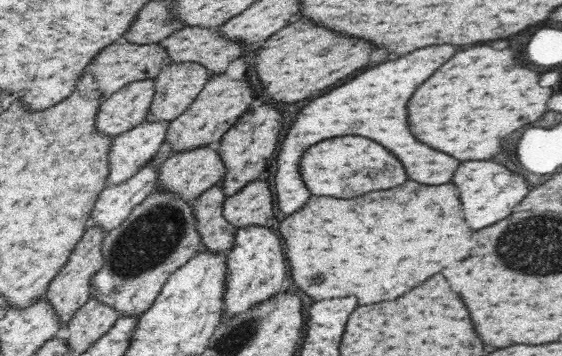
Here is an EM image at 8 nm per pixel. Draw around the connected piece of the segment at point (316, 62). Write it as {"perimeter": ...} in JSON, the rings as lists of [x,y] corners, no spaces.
{"perimeter":[[[307,22],[285,26],[258,46],[254,59],[255,74],[263,84],[263,90],[273,102],[287,104],[305,100],[311,96],[311,92],[325,90],[327,86],[355,74],[369,64],[371,52],[375,52],[375,46],[363,40],[343,38],[331,30],[323,30]]]}

